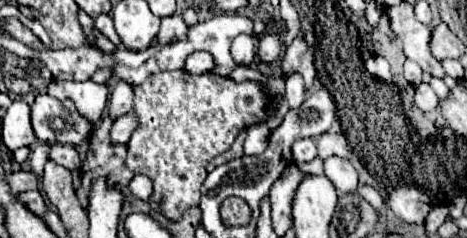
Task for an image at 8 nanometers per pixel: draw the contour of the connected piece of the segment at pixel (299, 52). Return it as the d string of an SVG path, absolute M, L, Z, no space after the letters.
M297 36L293 44L285 50L283 58L283 72L289 76L291 72L301 72L305 78L305 86L311 88L315 80L315 66L313 66L313 46L303 38Z

